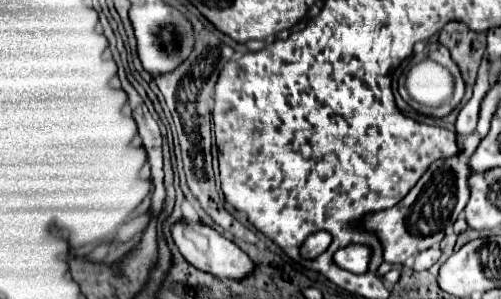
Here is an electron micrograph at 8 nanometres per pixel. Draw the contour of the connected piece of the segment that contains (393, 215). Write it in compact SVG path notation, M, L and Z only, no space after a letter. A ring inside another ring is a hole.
M457 135L459 153L449 159L441 159L429 167L429 171L417 181L417 185L407 193L403 201L399 201L393 209L385 209L381 213L369 213L369 217L361 219L361 229L369 229L377 233L383 259L387 263L403 263L407 257L413 257L433 245L437 245L445 237L445 229L453 225L469 201L469 167L467 161L479 145L479 135Z

